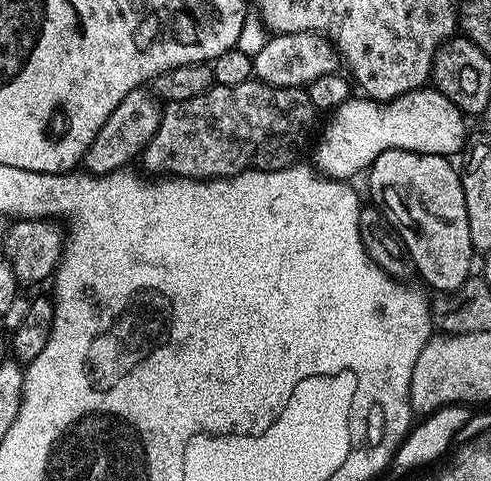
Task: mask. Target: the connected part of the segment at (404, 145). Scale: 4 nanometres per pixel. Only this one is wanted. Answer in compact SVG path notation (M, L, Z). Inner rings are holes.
M415 89L405 91L394 99L379 101L369 97L355 99L350 97L334 107L331 119L327 121L322 136L318 139L318 167L325 178L339 181L349 180L349 175L357 171L365 172L376 156L384 150L410 150L416 154L442 155L454 157L458 150L461 152L467 146L466 123L464 112L448 97L444 97L436 89Z

